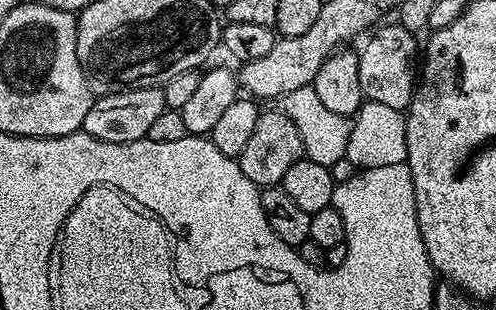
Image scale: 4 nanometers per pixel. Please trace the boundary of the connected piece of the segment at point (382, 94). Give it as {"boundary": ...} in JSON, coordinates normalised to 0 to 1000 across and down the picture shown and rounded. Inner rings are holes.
{"boundary":[[[788,68],[782,87],[764,81],[738,129],[732,165],[722,168],[728,287],[734,323],[760,339],[784,339],[784,352],[819,361],[829,342],[829,316],[841,277],[841,206],[849,190],[849,139],[839,116]],[[756,113],[756,116],[754,116]],[[750,123],[750,126],[748,126]],[[748,126],[748,129],[746,129]]]}

